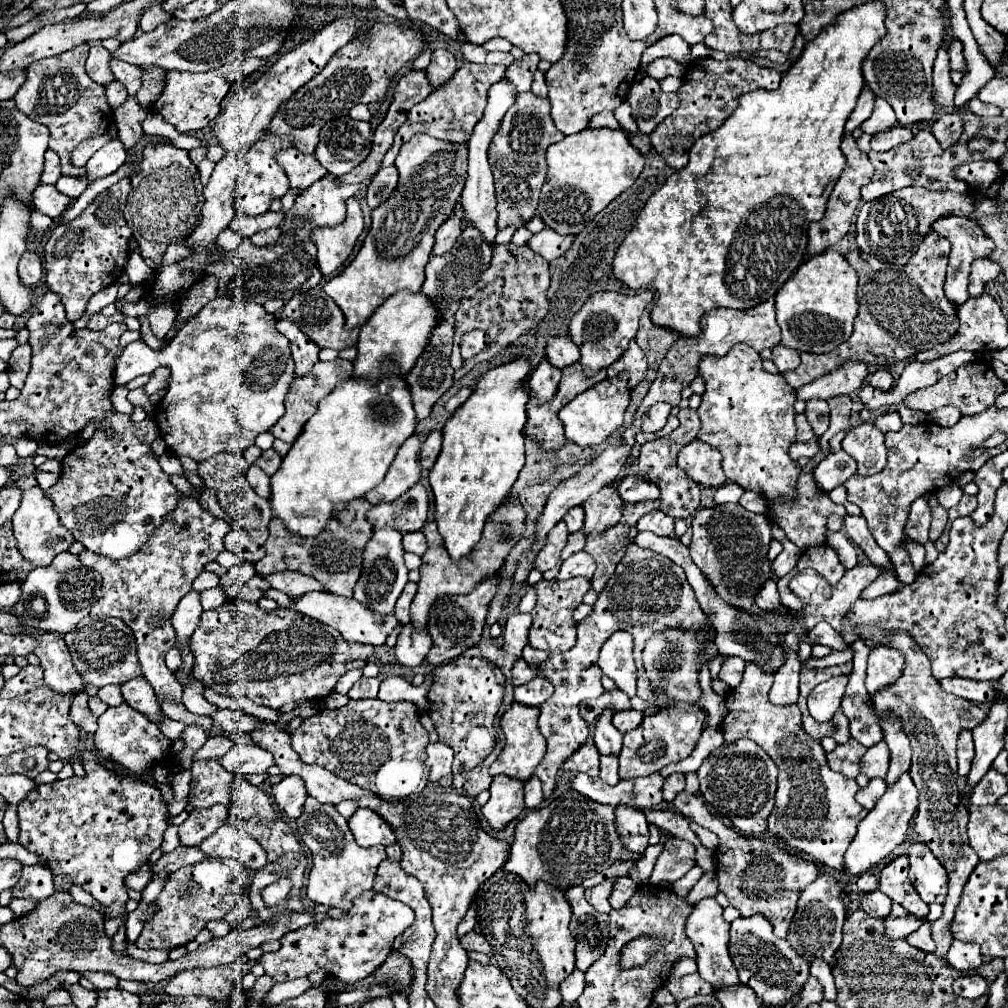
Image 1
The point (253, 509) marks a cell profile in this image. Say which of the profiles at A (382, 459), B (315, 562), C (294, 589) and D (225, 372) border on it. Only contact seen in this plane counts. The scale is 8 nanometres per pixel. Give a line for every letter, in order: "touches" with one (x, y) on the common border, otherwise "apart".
A: touches (270, 507)
B: touches (268, 530)
C: apart
D: touches (220, 453)

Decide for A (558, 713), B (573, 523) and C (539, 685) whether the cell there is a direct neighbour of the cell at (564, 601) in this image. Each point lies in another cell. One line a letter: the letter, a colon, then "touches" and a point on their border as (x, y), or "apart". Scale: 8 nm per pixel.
A: touches (572, 645)
B: apart
C: apart

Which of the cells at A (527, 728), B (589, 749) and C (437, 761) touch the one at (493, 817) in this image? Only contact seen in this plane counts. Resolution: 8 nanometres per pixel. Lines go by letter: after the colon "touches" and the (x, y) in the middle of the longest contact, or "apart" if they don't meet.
A: touches (509, 776)
B: apart
C: apart

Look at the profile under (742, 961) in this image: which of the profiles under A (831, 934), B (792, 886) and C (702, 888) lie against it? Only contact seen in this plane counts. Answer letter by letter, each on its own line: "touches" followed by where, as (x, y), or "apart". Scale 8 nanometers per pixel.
A: touches (796, 951)
B: touches (769, 923)
C: apart

